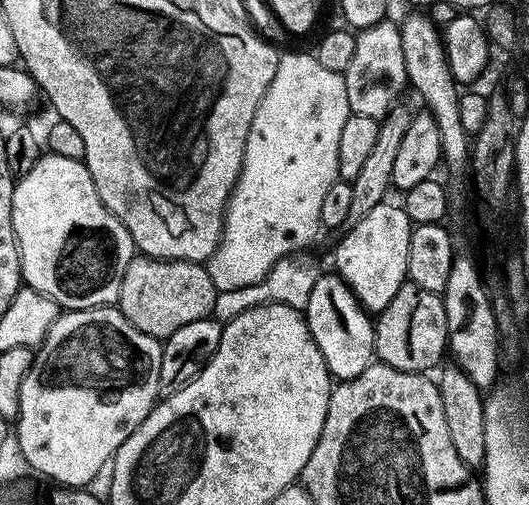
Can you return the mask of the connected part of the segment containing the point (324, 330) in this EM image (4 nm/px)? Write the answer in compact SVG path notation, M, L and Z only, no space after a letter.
M323 273L316 280L304 309L304 317L312 332L312 340L316 340L316 348L320 348L320 356L324 356L331 379L347 382L360 376L360 372L375 361L374 322L356 300L352 288L348 288L337 273L329 273Z

